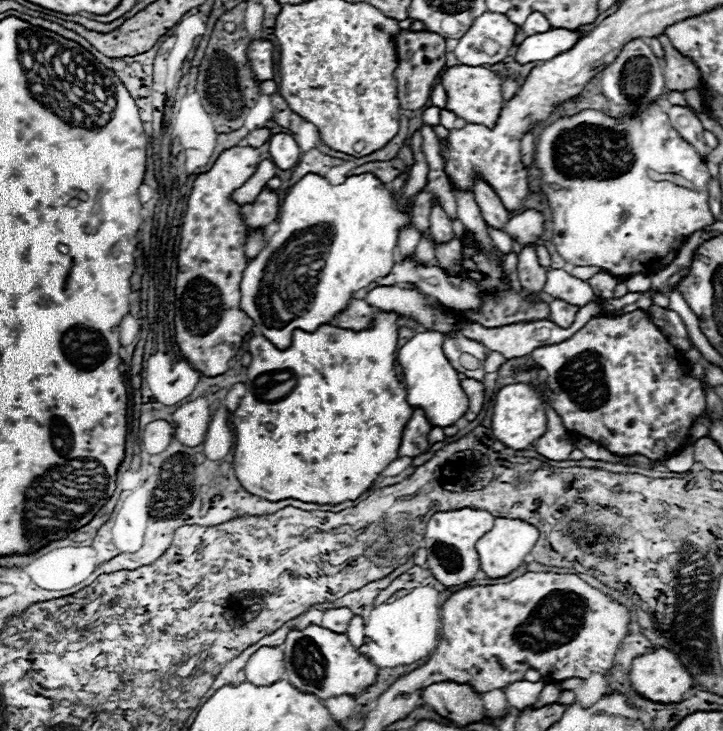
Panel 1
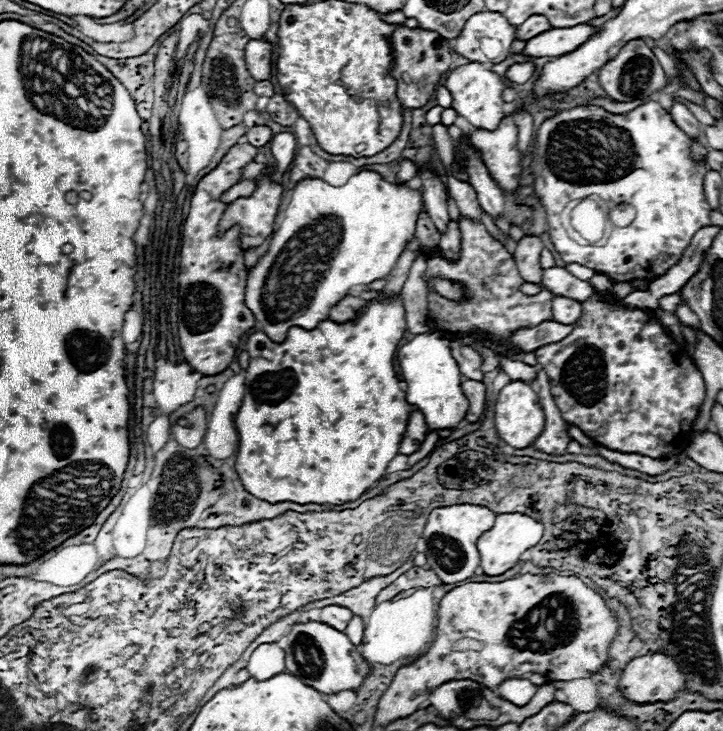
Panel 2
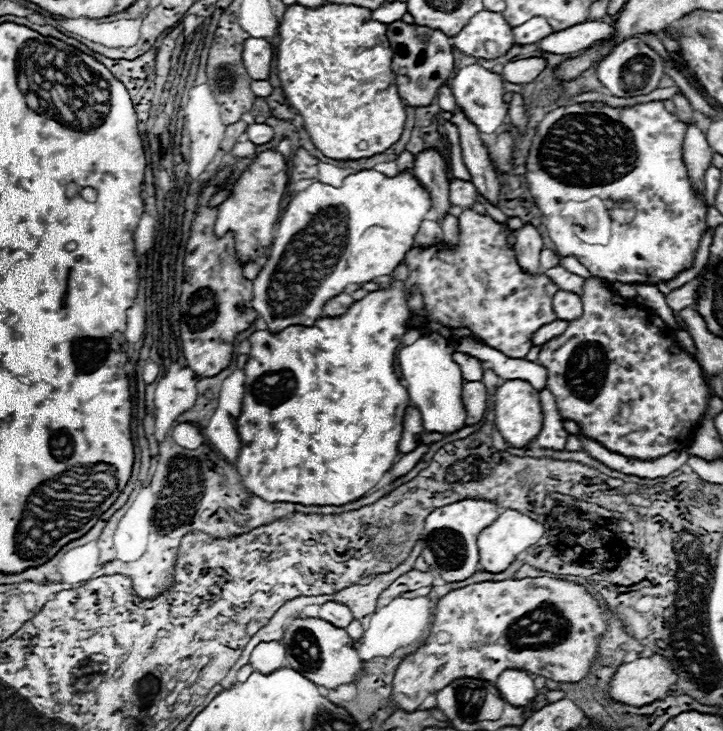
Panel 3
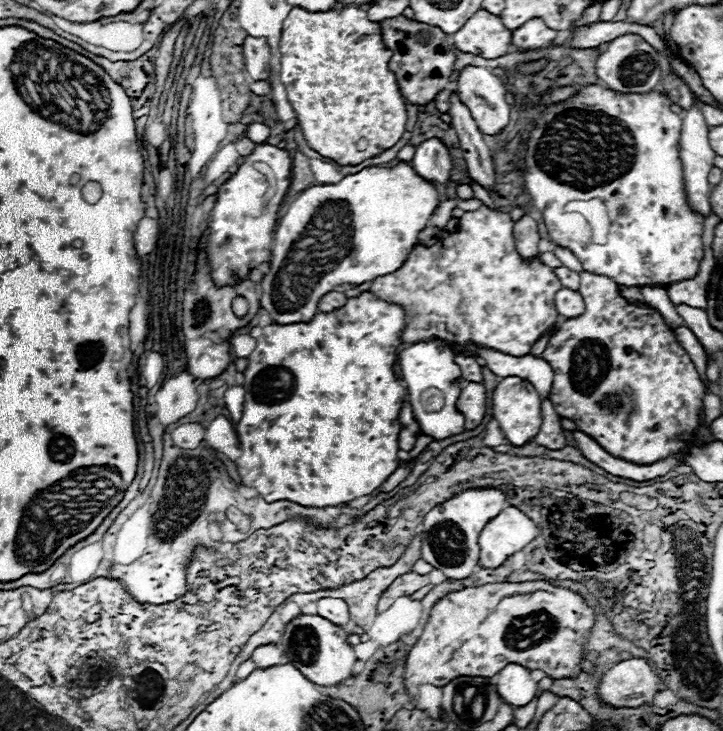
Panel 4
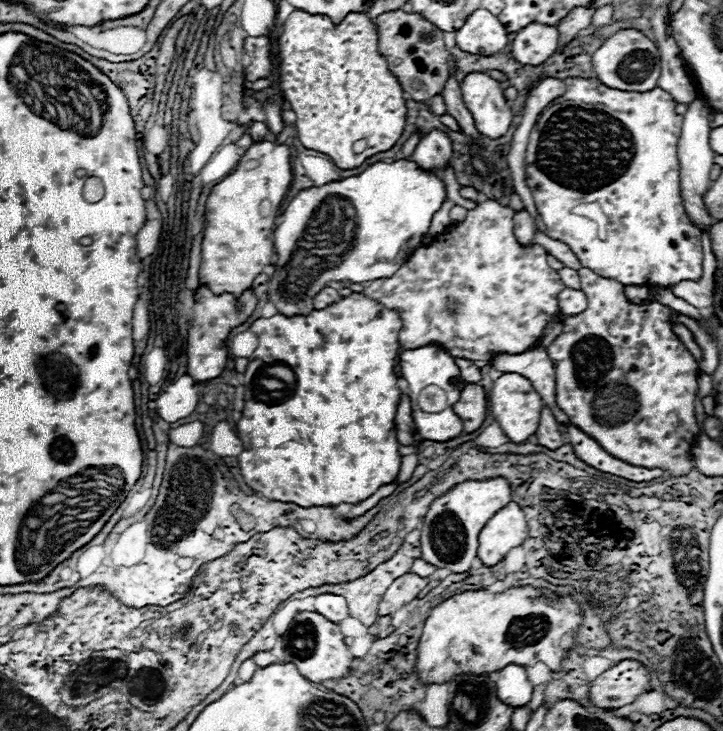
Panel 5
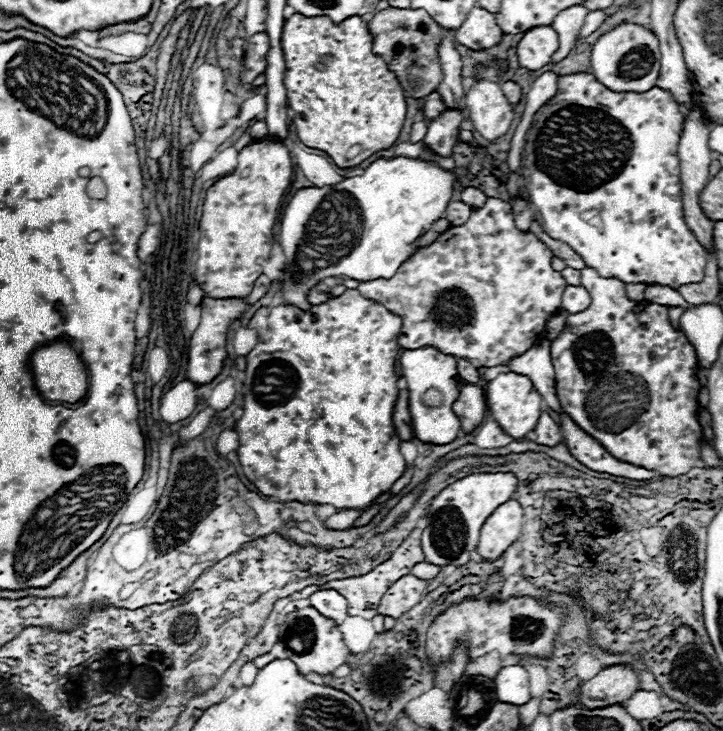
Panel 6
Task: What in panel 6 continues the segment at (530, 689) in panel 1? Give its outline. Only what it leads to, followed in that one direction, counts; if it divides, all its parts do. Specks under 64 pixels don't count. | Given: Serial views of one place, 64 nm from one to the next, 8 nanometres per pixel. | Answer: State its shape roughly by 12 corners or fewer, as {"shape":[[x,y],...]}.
{"shape":[[514,664],[496,678],[496,698],[506,704],[530,700],[528,672]]}

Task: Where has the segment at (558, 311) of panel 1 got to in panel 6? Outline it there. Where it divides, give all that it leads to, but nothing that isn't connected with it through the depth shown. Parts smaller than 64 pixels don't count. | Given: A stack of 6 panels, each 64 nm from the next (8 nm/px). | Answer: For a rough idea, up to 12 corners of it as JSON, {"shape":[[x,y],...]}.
{"shape":[[582,286],[564,290],[562,310],[568,314],[582,312],[590,306],[590,294]]}

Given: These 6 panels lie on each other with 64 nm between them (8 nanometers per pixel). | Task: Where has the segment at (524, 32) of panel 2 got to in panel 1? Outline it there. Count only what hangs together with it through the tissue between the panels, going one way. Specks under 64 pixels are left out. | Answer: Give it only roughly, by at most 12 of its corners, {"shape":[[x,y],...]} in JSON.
{"shape":[[532,12],[522,24],[526,36],[548,32],[544,14]]}

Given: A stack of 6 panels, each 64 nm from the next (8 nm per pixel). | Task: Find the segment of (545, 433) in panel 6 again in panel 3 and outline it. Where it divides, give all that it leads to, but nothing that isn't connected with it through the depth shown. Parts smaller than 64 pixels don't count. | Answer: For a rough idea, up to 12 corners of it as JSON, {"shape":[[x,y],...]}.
{"shape":[[548,388],[540,390],[544,426],[538,448],[564,450],[568,432]]}

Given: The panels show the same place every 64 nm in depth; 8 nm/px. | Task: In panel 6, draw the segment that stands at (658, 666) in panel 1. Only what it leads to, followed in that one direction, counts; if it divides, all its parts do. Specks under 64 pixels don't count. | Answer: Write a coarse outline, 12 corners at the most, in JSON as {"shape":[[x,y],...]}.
{"shape":[[628,664],[604,668],[580,688],[584,708],[624,704],[640,690]]}

